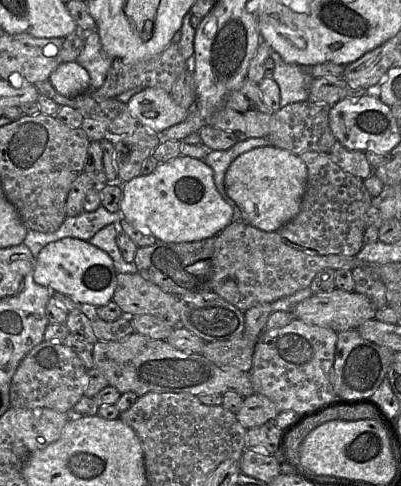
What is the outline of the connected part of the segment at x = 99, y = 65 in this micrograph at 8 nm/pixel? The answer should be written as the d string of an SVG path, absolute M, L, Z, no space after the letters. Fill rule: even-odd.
M97 30L84 32L84 48L76 62L87 70L92 89L98 89L103 85L113 60L114 58L104 51Z

